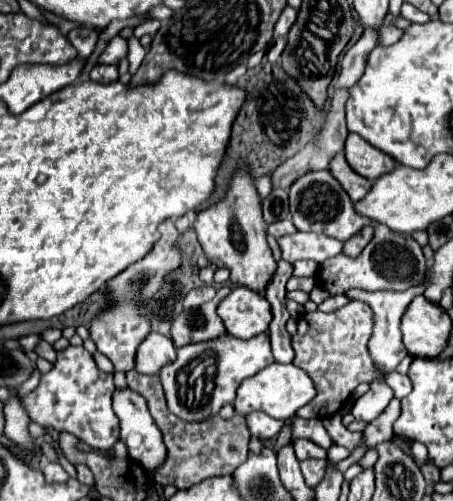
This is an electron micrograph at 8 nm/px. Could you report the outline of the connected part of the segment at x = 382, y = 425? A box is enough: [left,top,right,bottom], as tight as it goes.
[338,398,400,472]

